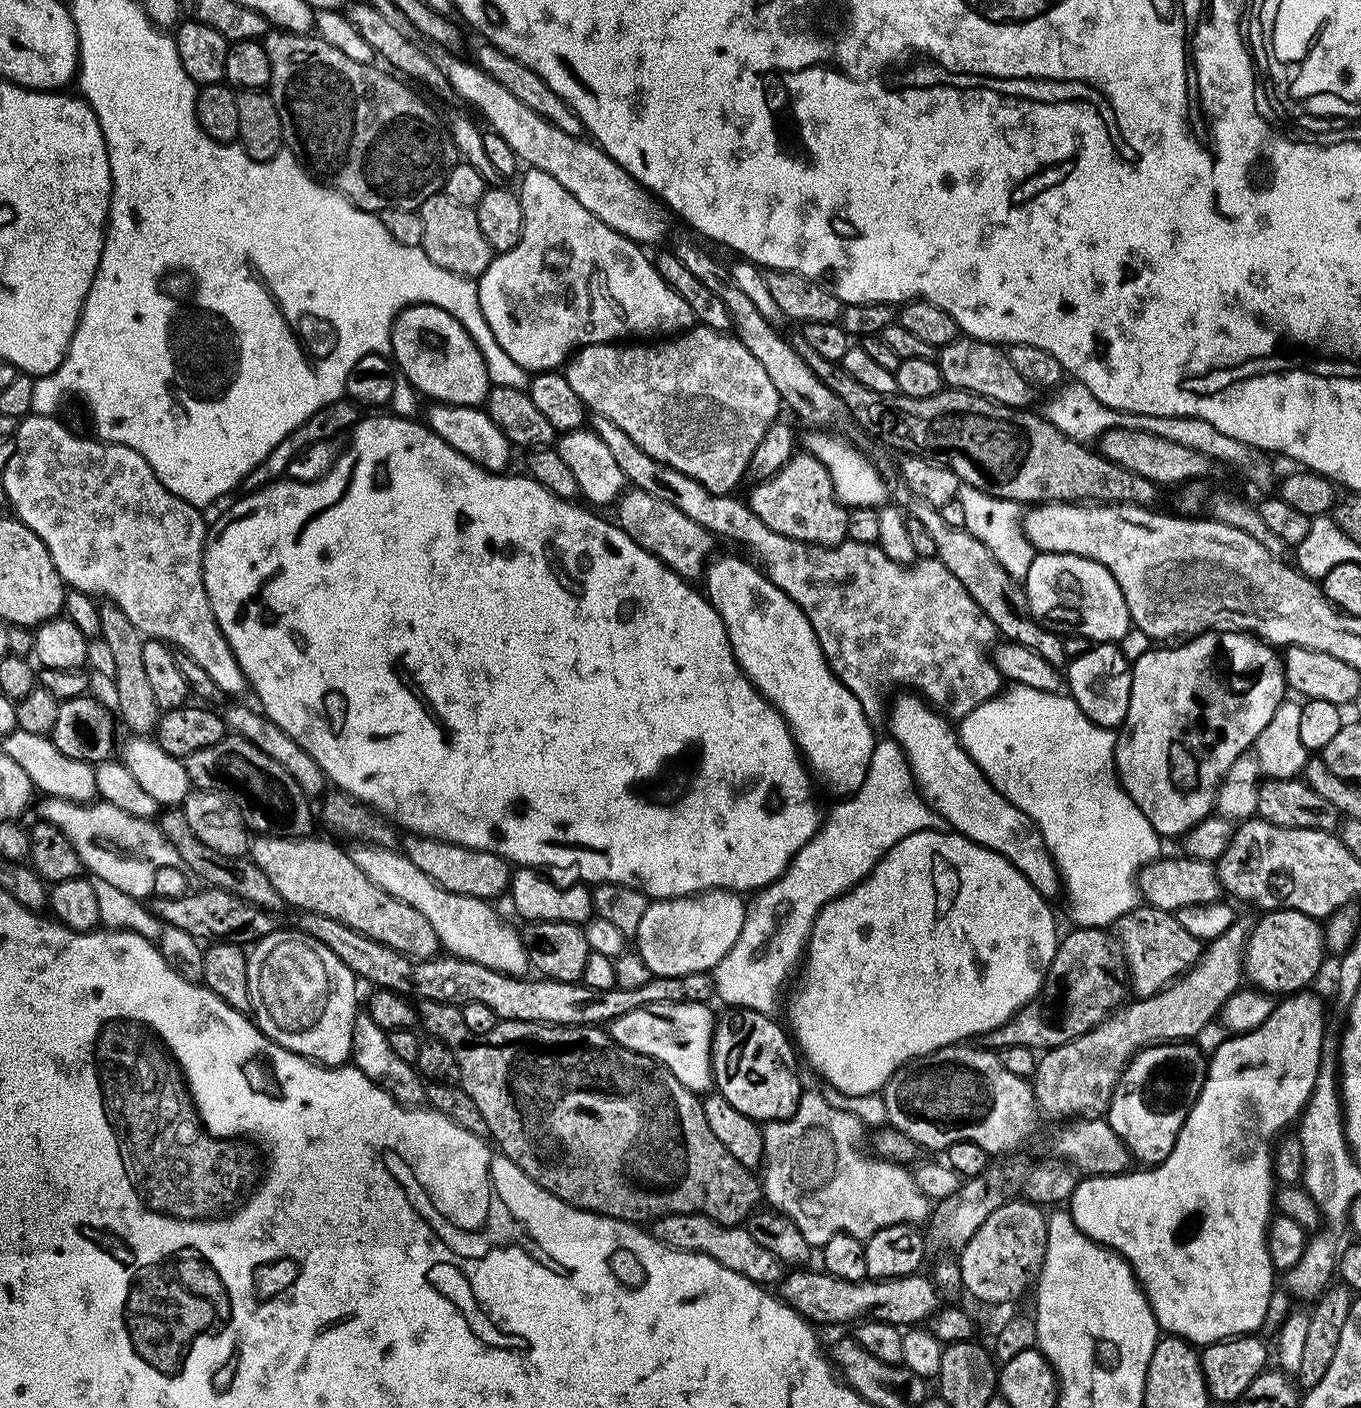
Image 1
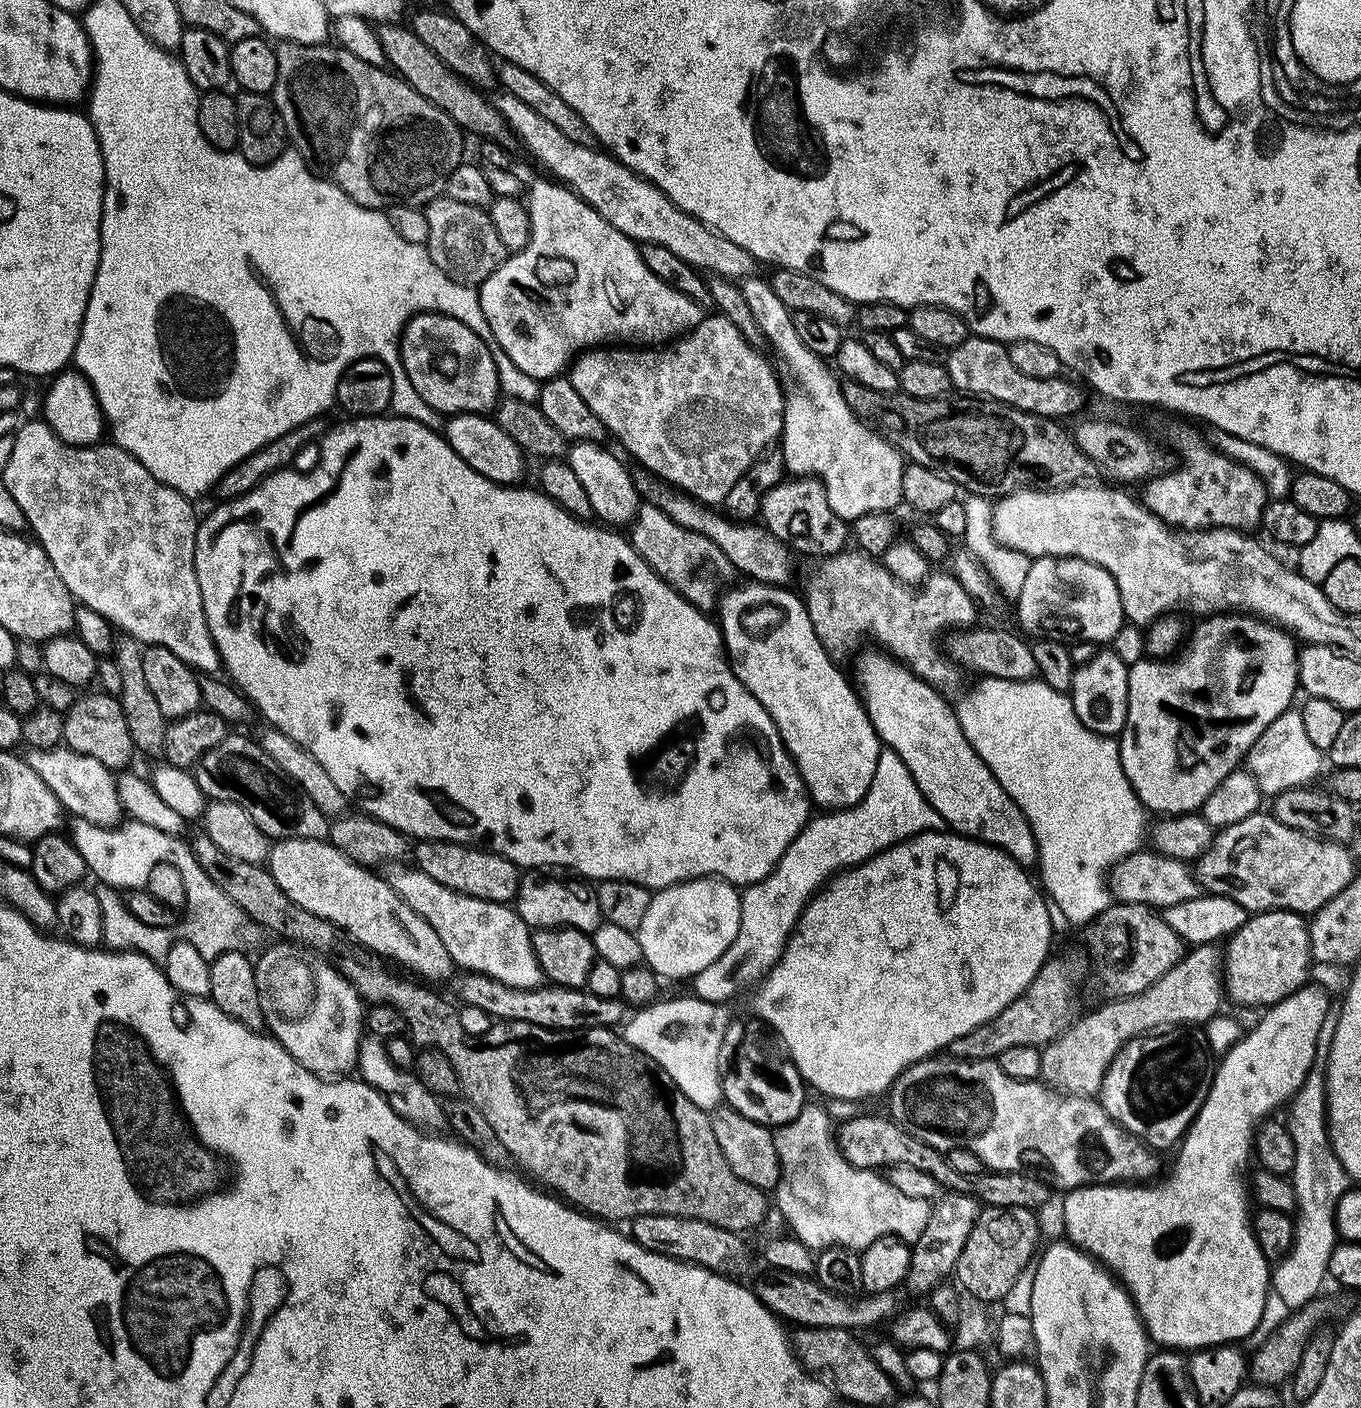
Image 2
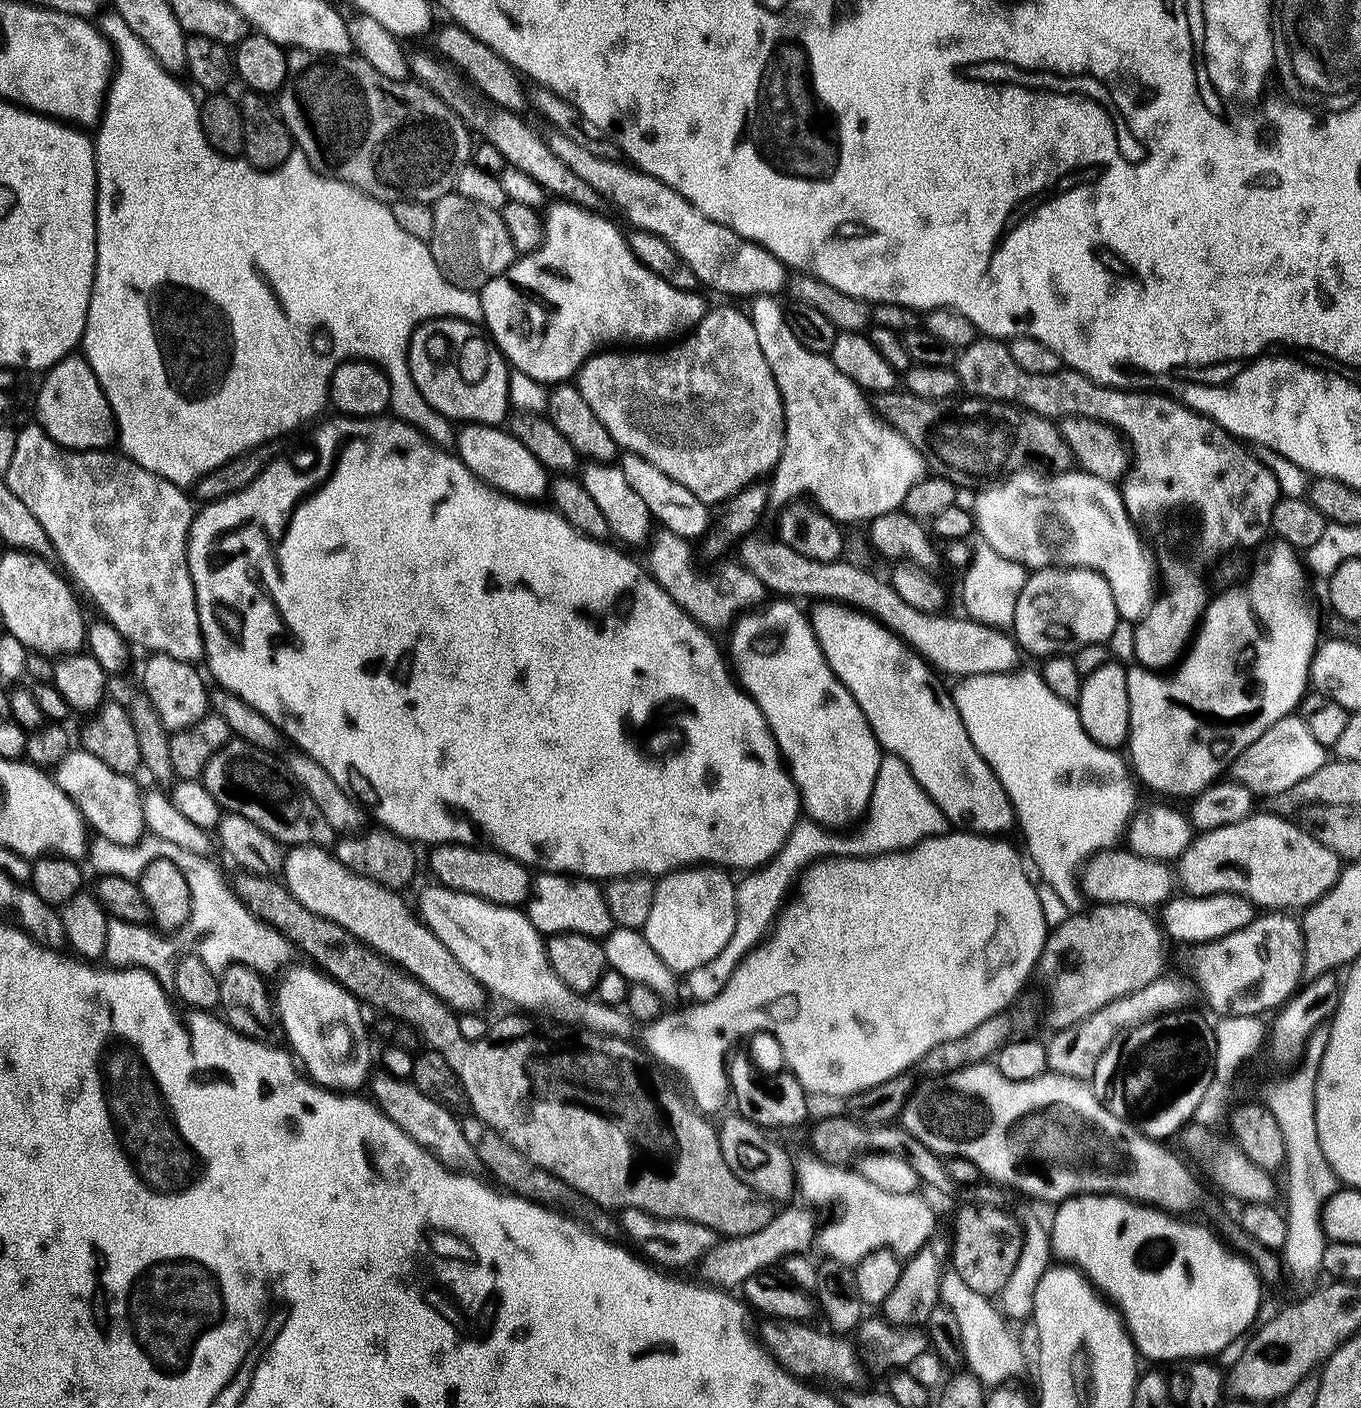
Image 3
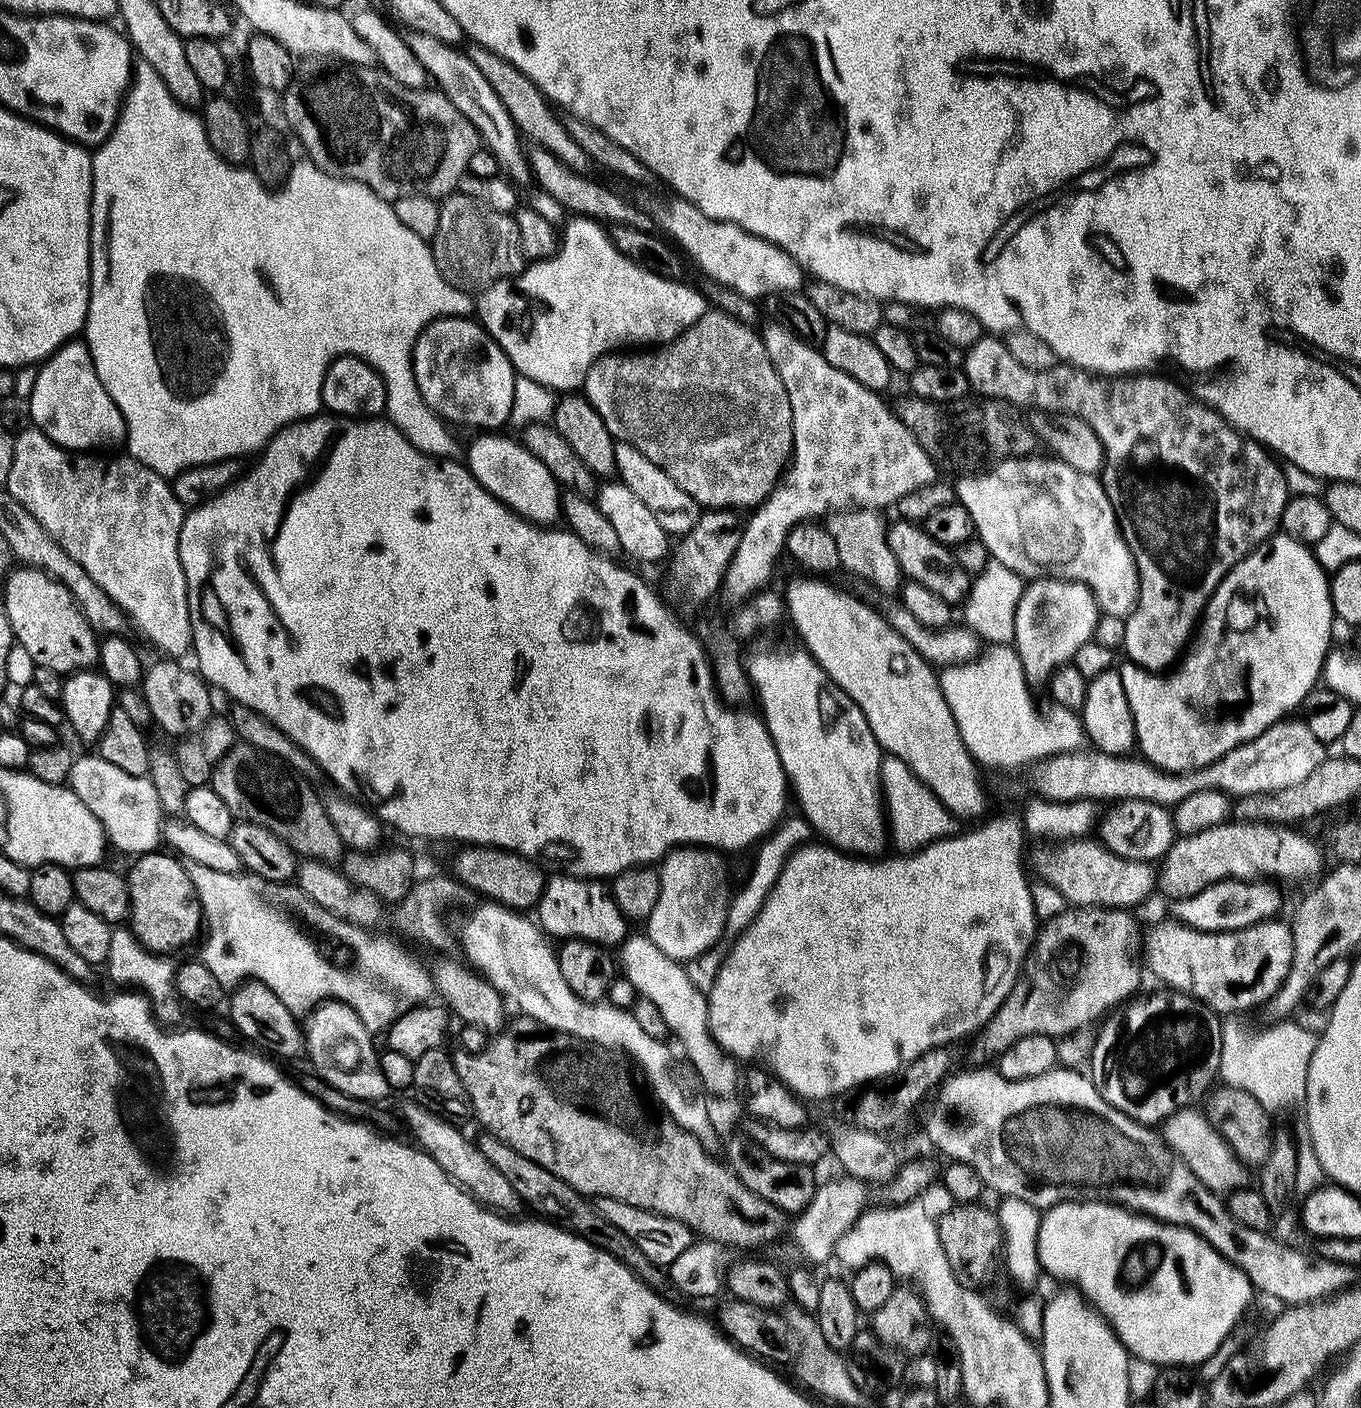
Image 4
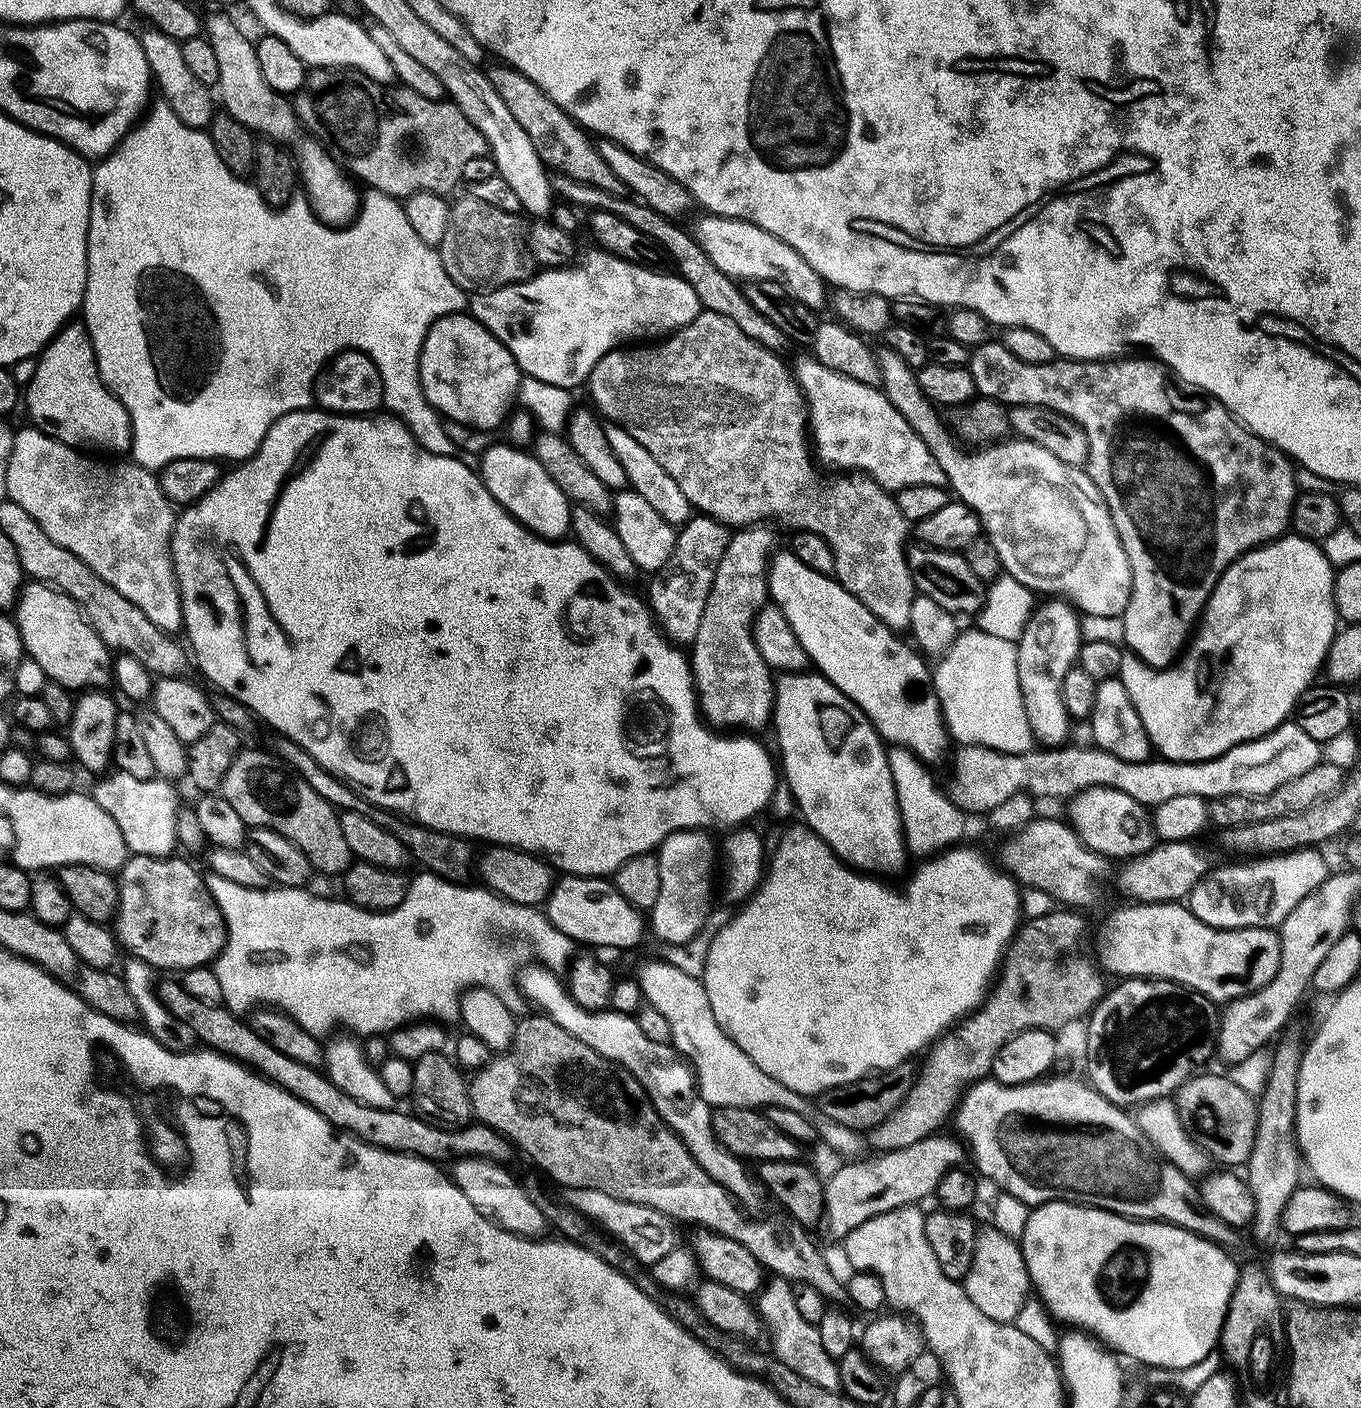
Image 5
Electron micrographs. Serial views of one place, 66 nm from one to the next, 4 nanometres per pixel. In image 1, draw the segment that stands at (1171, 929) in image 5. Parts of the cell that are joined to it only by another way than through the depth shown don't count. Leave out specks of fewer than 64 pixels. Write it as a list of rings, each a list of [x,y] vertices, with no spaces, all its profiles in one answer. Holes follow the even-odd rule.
[[[1277,908],[1263,913],[1261,920],[1257,919],[1248,935],[1248,945],[1244,951],[1244,974],[1247,983],[1252,983],[1253,989],[1264,994],[1295,994],[1309,987],[1308,983],[1320,972],[1326,957],[1324,930],[1321,921],[1314,916],[1307,916],[1298,910]]]

